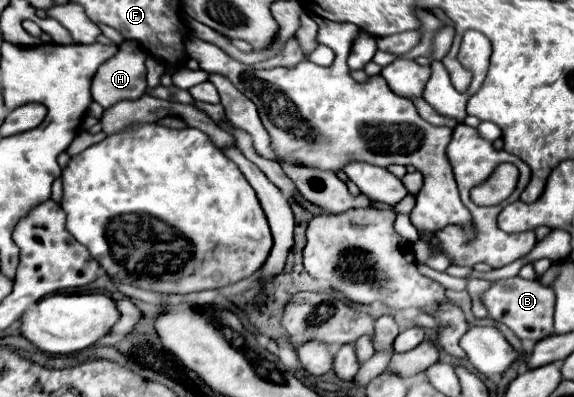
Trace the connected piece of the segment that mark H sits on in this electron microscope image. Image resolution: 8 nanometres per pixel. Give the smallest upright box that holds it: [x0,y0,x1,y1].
[92,40,148,108]

